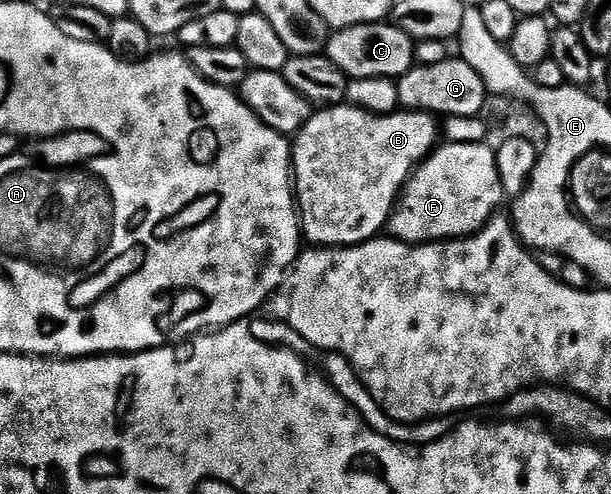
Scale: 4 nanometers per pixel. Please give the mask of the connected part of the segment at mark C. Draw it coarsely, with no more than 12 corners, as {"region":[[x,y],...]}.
{"region":[[392,22],[338,28],[323,54],[349,80],[400,78],[415,41]]}

